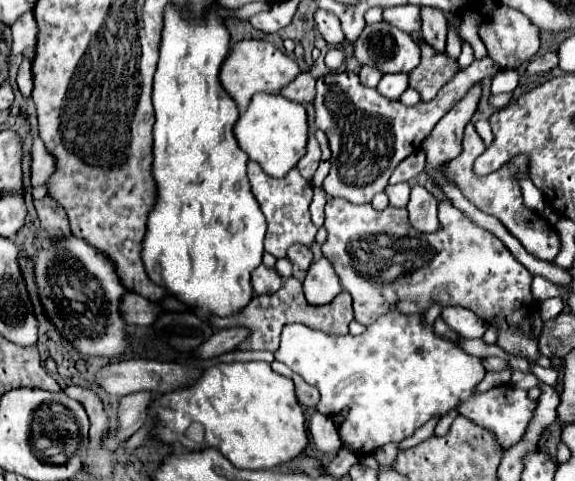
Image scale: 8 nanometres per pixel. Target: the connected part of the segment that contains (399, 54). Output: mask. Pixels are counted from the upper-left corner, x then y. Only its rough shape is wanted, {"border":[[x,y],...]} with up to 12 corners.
{"border":[[385,21],[365,25],[353,53],[381,73],[409,73],[419,45]]}

